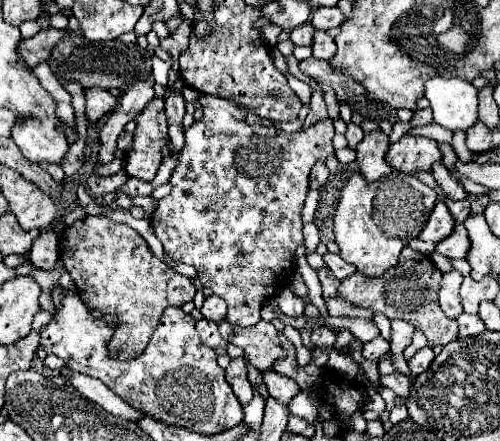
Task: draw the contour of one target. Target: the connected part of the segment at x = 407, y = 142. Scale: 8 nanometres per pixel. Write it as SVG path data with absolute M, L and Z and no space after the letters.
M404 135L398 143L390 145L386 163L406 175L416 175L420 171L430 171L434 161L440 161L442 153L434 139L408 137Z

